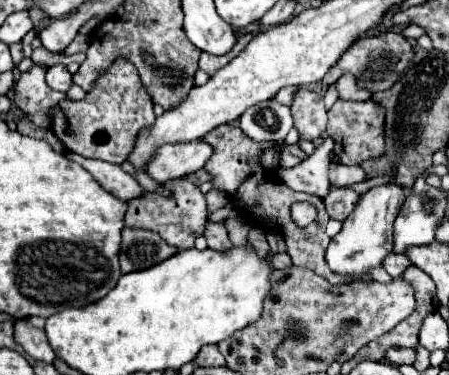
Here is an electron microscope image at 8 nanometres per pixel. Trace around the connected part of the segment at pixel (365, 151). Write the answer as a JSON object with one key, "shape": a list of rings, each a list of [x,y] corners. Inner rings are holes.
{"shape":[[[338,99],[328,111],[328,135],[334,139],[334,155],[342,165],[360,165],[366,159],[374,159],[384,151],[384,117],[380,103],[370,101],[344,101]]]}

